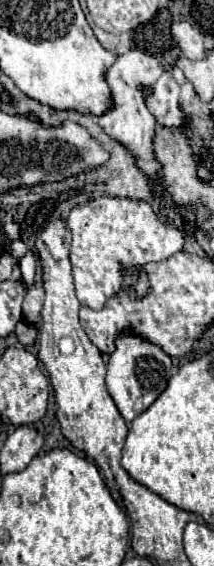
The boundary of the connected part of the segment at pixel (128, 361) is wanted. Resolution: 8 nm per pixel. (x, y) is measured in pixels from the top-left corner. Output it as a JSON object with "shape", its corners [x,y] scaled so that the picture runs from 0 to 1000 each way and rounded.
{"shape":[[[575,583],[537,597],[537,622],[500,636],[500,686],[519,703],[537,707],[565,735],[593,746],[621,746],[668,724],[687,724],[734,700],[780,686],[799,668],[799,633],[734,611],[706,608],[687,597],[621,590],[612,583]]]}

